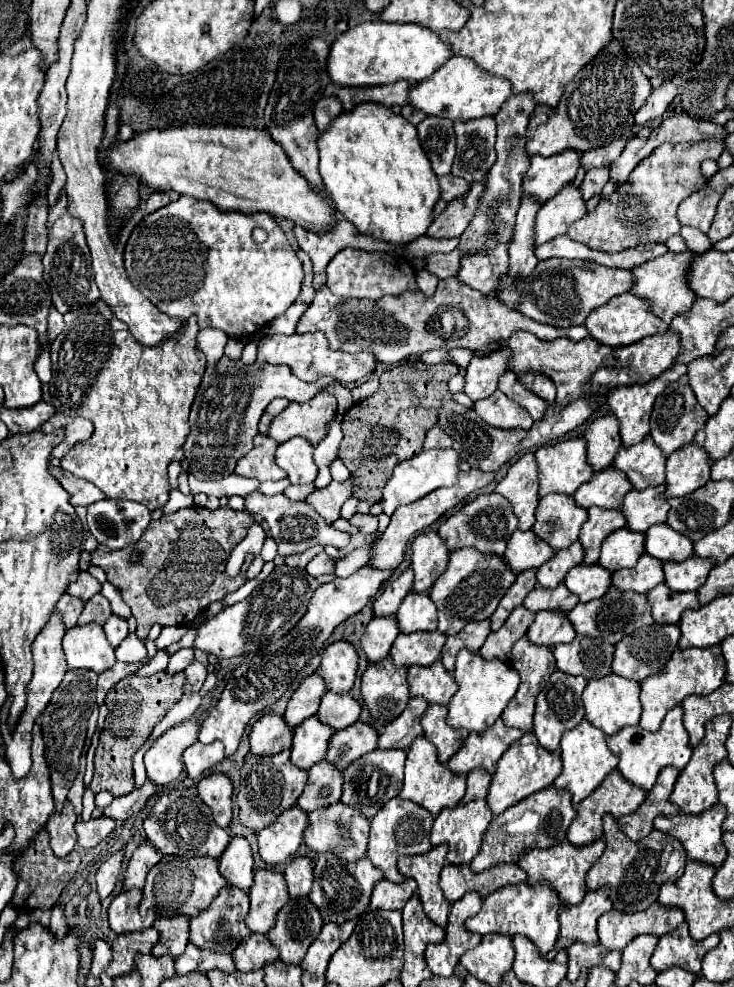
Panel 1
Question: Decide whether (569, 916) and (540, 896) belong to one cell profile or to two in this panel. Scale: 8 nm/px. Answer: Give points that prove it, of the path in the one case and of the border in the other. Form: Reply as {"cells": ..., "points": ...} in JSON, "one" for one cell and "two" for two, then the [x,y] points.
{"cells":"two","points":[[545,956],[555,946],[560,933],[558,912],[561,905]]}

